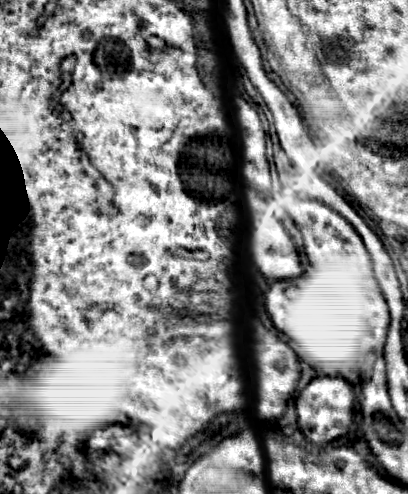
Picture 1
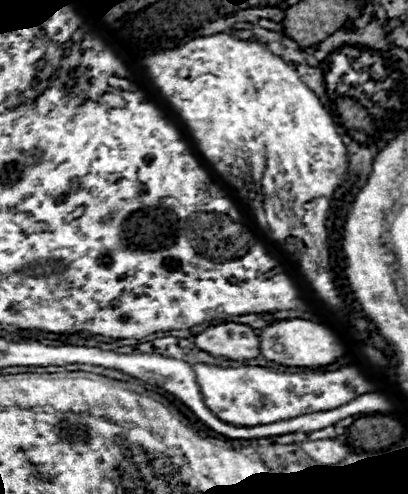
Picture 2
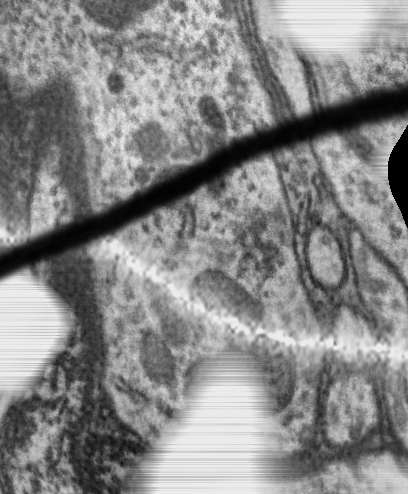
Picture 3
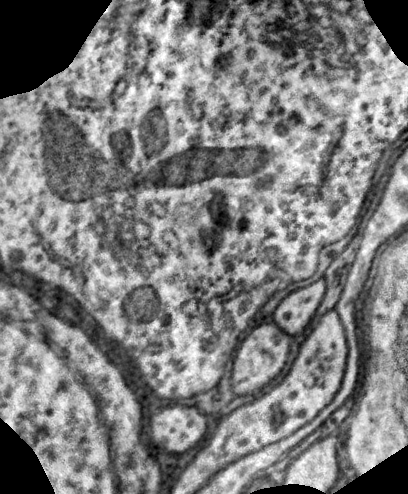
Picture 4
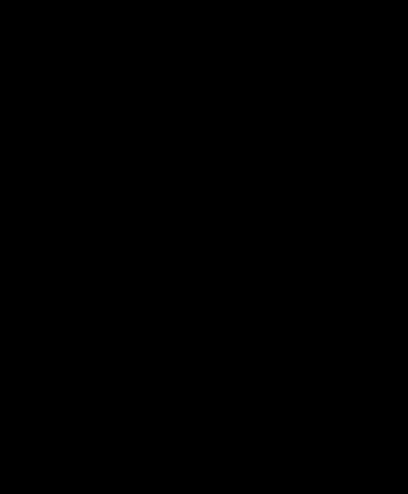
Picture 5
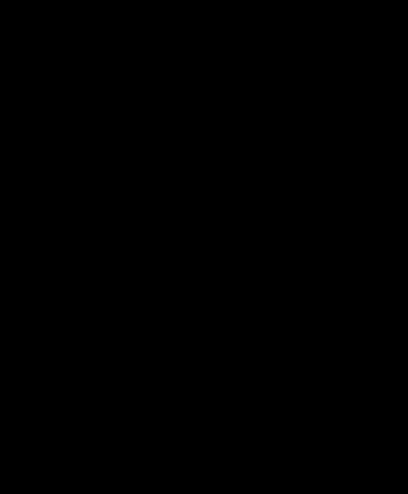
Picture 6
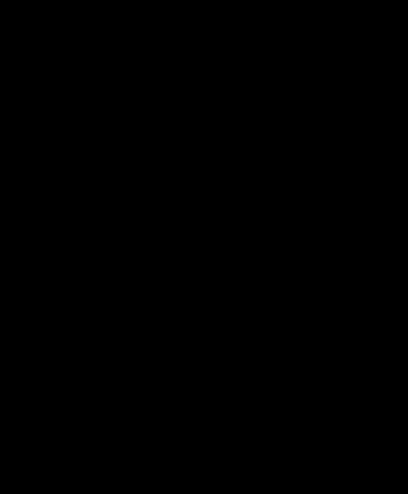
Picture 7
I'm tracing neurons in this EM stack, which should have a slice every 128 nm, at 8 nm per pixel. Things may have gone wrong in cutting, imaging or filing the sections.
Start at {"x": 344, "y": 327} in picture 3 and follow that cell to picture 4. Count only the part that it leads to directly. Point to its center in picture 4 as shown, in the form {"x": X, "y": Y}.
{"x": 261, "y": 356}

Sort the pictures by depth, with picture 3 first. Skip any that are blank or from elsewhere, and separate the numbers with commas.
3, 1, 2, 4

